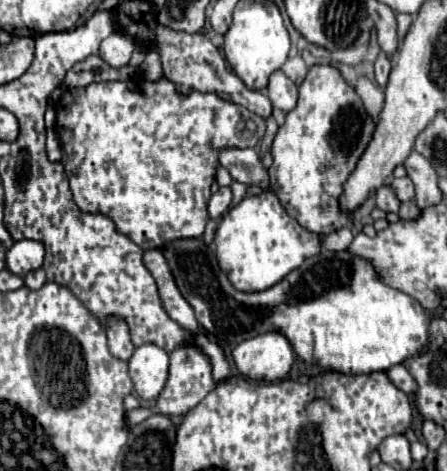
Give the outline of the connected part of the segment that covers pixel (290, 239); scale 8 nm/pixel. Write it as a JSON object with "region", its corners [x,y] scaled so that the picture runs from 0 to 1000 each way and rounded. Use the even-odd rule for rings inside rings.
{"region":[[[611,406],[553,414],[512,444],[481,490],[481,520],[494,575],[535,618],[593,618],[718,533],[714,499],[678,486],[647,461]]]}

